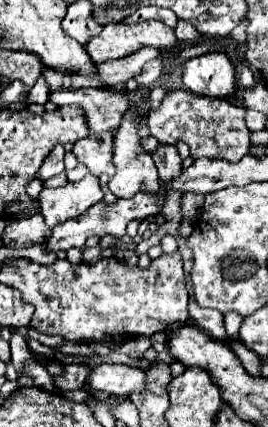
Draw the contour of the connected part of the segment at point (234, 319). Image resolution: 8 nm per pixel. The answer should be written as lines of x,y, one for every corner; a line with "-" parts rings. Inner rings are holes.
226,313
224,315
224,323
226,323
226,331
230,339
238,339
238,329
242,325
242,317
238,313

